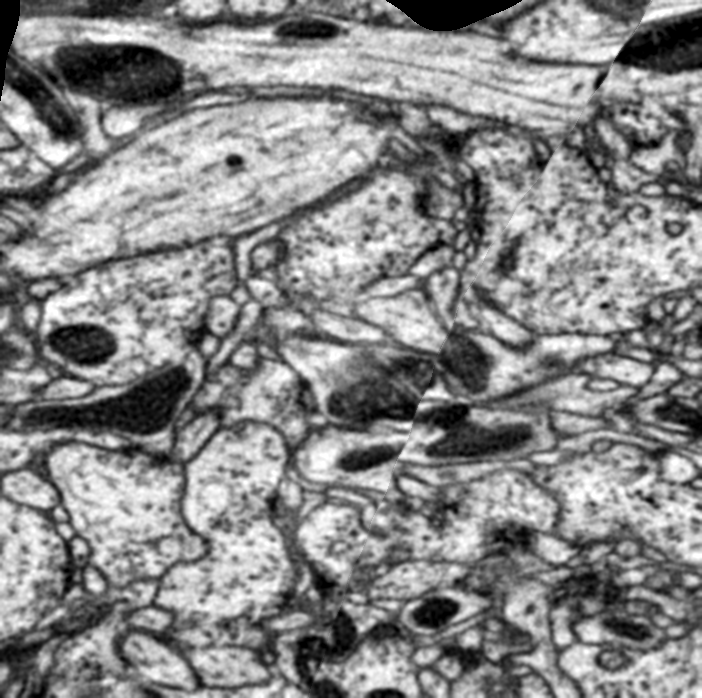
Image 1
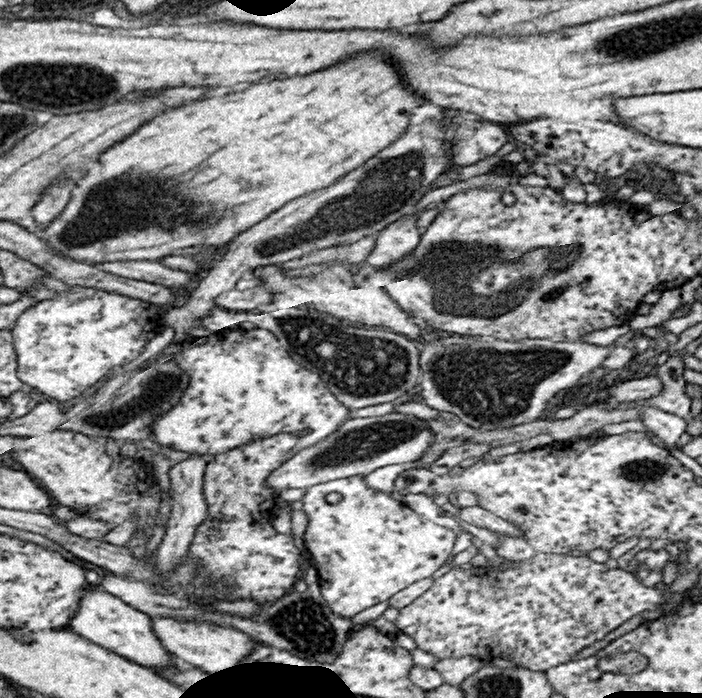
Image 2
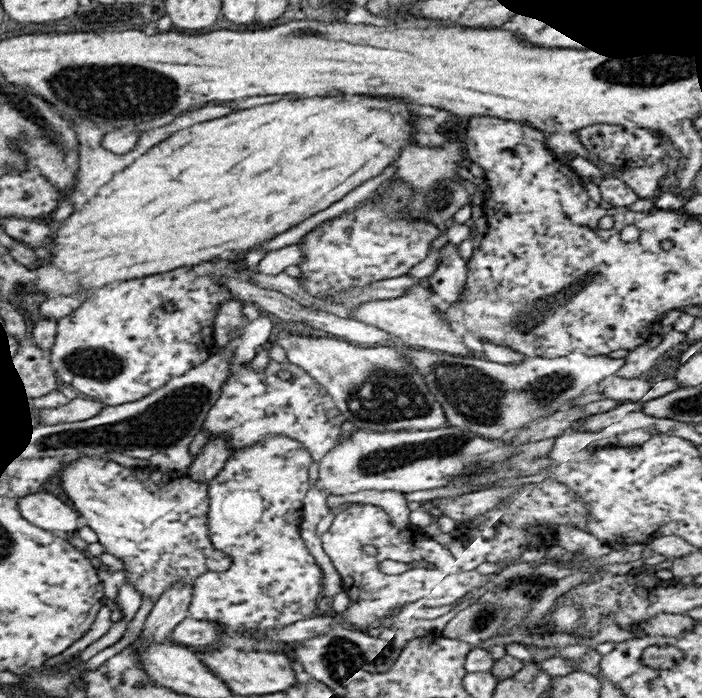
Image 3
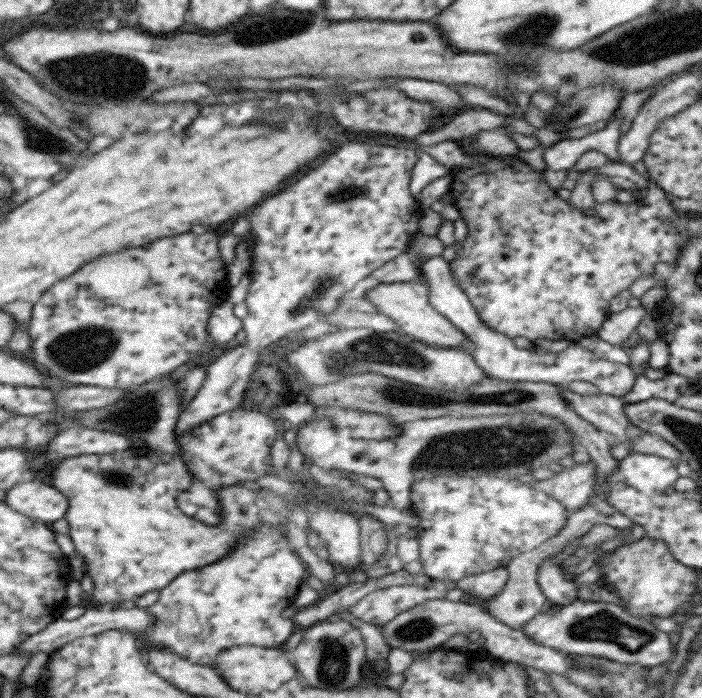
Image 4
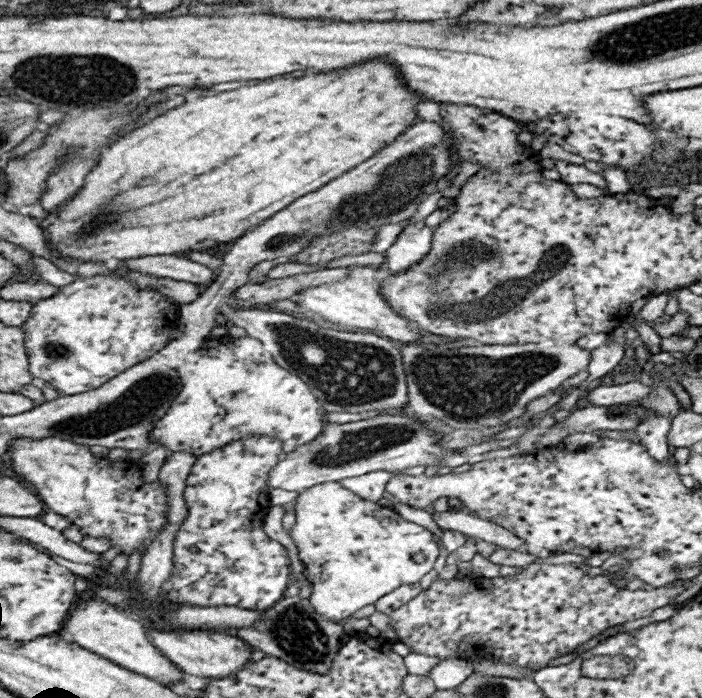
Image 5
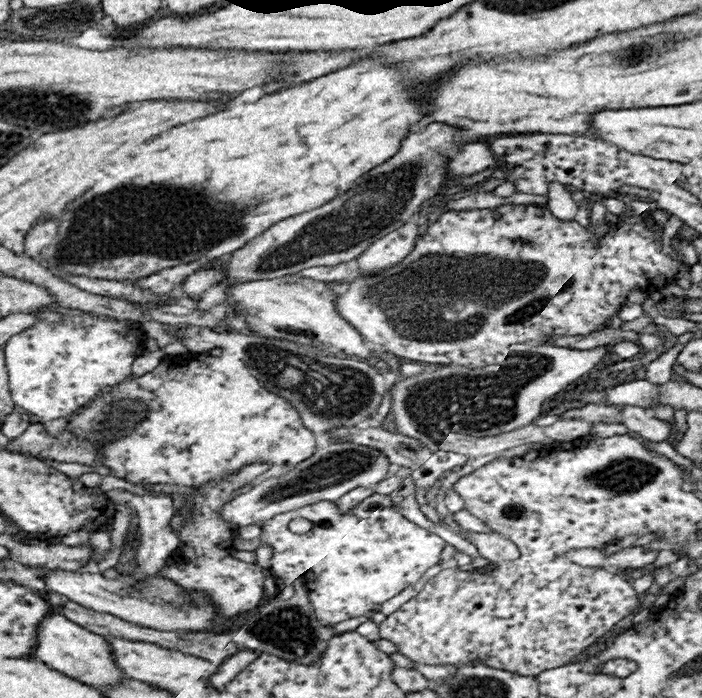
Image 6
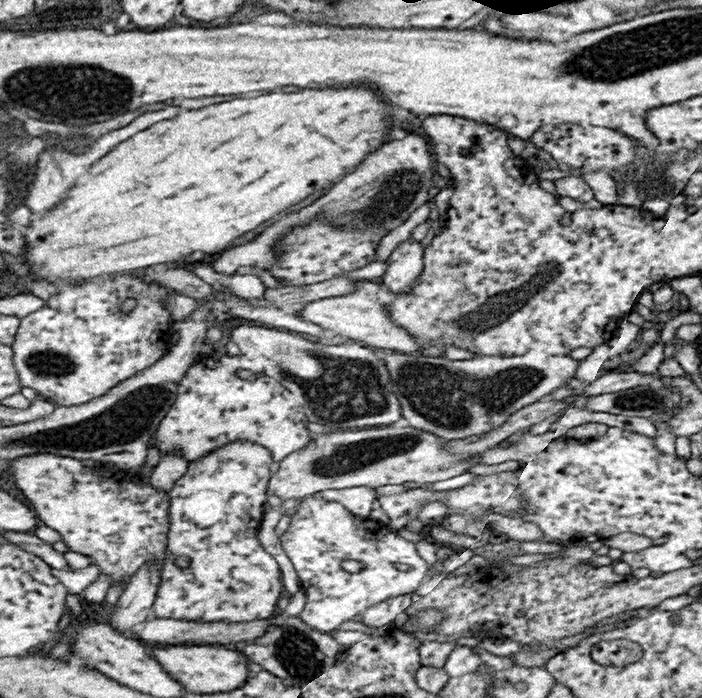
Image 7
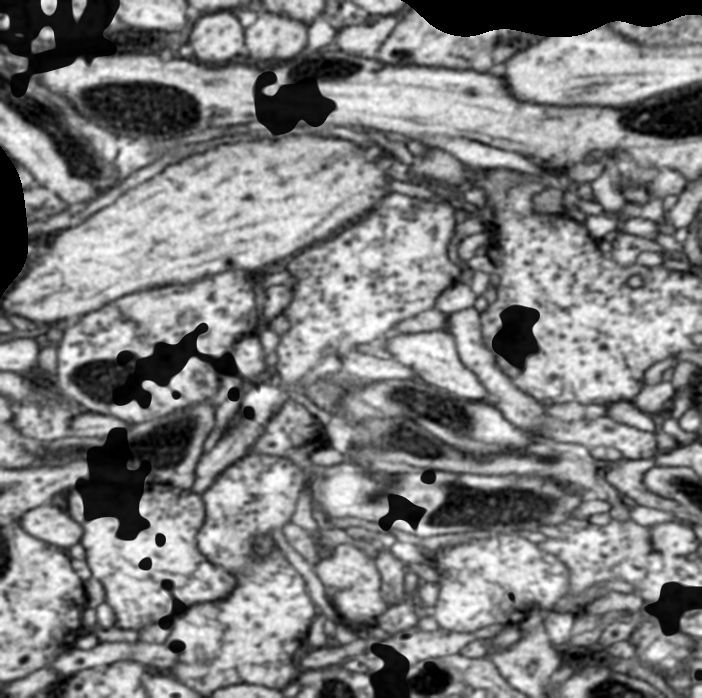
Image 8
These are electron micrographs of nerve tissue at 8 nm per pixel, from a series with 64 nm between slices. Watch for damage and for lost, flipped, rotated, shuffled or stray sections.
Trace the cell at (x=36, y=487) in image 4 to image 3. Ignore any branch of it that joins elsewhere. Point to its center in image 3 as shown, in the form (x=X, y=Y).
(x=47, y=512)

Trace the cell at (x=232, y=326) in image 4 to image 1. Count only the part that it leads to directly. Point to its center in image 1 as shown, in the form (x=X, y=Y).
(x=220, y=320)

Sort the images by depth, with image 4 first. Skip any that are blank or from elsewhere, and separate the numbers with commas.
4, 8, 1, 3, 7, 5, 2, 6

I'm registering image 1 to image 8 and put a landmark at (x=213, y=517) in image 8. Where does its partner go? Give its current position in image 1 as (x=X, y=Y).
(x=197, y=481)

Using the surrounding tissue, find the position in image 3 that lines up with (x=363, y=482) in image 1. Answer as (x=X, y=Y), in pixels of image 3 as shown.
(x=388, y=484)

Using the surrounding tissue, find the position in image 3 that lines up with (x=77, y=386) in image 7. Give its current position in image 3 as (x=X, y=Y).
(x=116, y=387)

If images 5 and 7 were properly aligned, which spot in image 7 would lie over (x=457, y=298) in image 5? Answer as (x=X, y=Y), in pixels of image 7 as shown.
(x=448, y=310)

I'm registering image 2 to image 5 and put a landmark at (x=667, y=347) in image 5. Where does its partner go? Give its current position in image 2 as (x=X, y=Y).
(x=680, y=342)

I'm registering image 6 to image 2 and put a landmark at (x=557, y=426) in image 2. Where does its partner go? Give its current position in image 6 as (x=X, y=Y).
(x=543, y=431)

